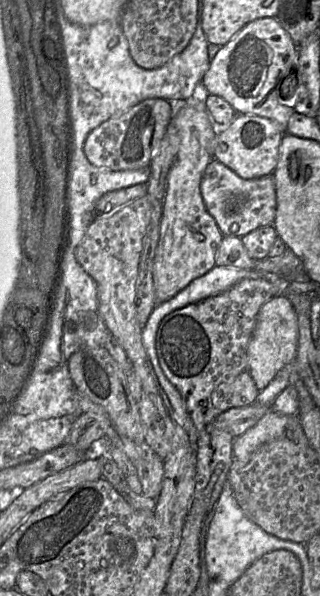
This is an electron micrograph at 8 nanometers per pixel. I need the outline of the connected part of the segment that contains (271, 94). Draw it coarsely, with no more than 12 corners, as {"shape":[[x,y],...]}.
{"shape":[[276,18],[244,26],[203,89],[286,132],[298,46]]}

